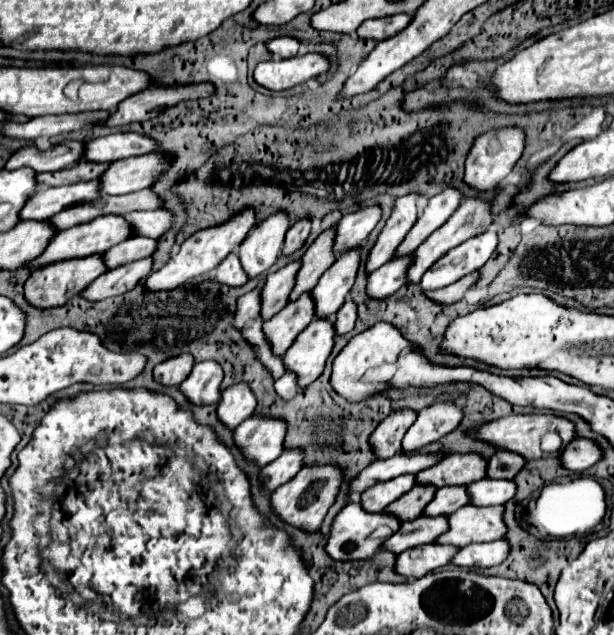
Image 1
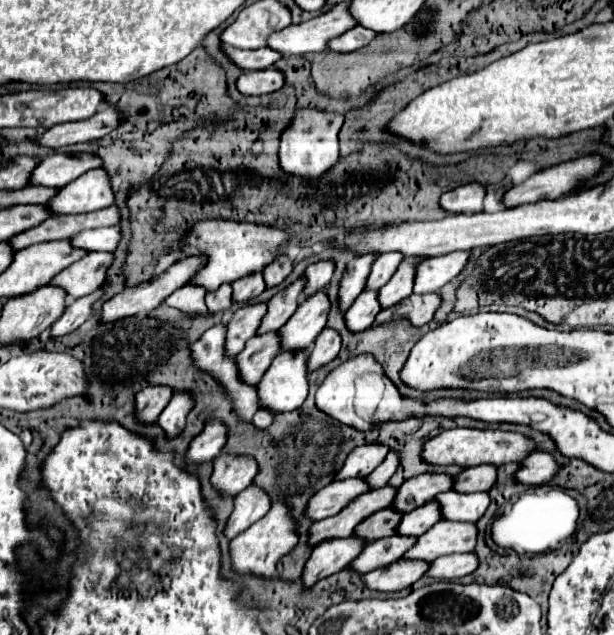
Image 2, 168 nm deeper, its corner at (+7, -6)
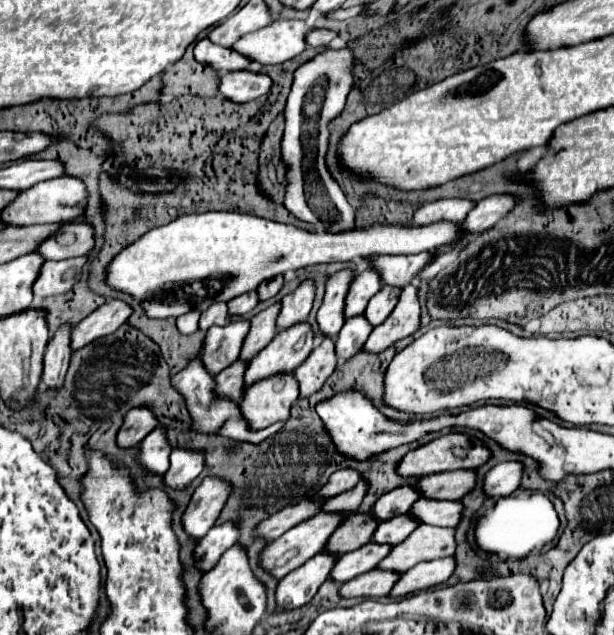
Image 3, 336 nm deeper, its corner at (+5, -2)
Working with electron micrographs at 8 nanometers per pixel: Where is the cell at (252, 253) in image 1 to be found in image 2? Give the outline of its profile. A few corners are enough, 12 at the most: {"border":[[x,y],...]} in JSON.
{"border":[[261,272],[235,280],[233,300],[245,302],[265,290]]}

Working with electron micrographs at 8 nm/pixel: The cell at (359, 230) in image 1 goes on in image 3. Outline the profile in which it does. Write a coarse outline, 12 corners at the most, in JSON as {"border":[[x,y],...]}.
{"border":[[307,280],[281,300],[277,332],[307,320],[313,282]]}

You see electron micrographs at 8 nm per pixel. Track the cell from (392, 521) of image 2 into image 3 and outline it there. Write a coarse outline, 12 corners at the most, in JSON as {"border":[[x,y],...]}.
{"border":[[349,514],[327,540],[327,554],[341,556],[371,542],[377,522]]}

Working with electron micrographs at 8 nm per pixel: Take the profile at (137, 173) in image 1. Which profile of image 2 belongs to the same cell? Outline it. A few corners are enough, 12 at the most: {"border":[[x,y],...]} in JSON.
{"border":[[95,168],[61,188],[53,214],[113,206],[109,172]]}

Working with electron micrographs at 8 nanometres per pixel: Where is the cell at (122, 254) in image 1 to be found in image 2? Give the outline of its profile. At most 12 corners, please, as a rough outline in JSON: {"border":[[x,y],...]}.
{"border":[[89,252],[51,282],[69,300],[103,284],[113,252]]}

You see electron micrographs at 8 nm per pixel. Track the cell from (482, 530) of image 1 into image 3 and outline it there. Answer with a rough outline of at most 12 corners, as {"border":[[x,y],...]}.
{"border":[[419,524],[377,564],[403,574],[455,554],[455,530]]}

